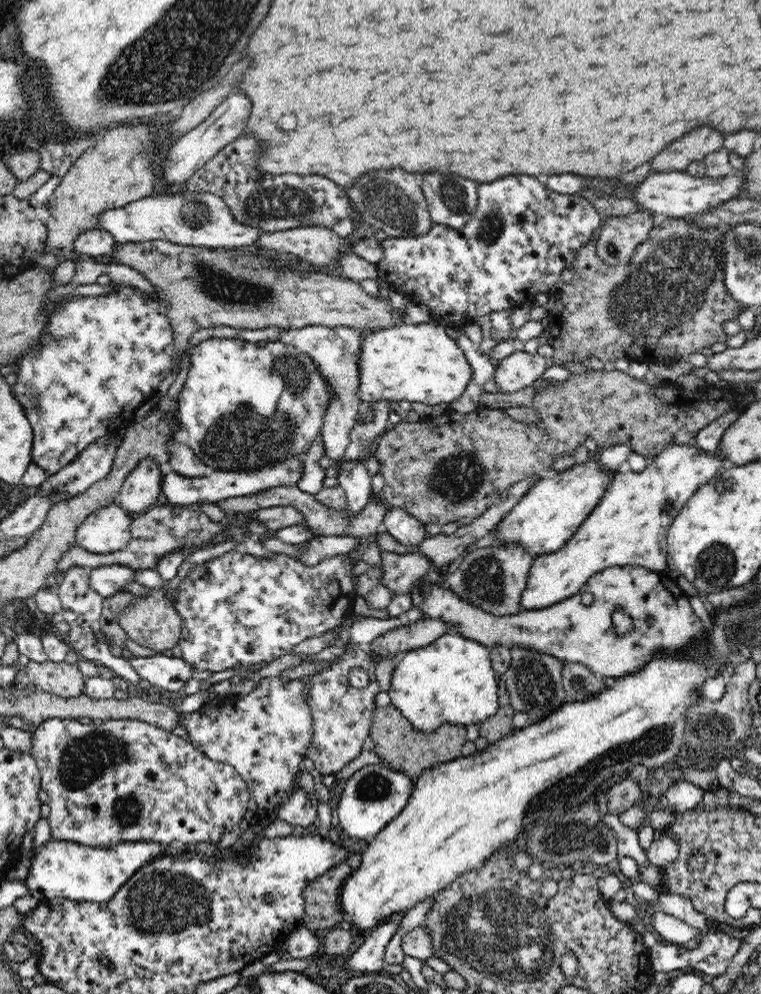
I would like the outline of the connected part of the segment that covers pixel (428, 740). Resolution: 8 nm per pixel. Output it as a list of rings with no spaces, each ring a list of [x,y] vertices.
[[[392,705],[376,709],[373,712],[373,724],[370,738],[374,741],[374,752],[388,768],[398,771],[414,781],[425,769],[431,769],[444,762],[462,757],[462,747],[467,742],[465,727],[444,724],[436,732],[425,734],[418,732],[402,716],[400,710]]]

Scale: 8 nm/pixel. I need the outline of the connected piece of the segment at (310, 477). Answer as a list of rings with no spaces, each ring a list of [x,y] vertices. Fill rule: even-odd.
[[[322,438],[316,439],[308,448],[306,454],[299,456],[299,460],[303,462],[304,470],[300,480],[296,482],[296,487],[300,491],[315,495],[322,490],[322,480],[324,480],[324,469],[318,466],[318,460],[324,457],[324,445]]]

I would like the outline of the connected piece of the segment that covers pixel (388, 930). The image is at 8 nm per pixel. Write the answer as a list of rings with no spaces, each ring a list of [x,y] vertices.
[[[394,913],[386,922],[366,935],[364,944],[357,948],[347,961],[348,968],[354,974],[382,973],[382,969],[386,966],[383,959],[384,950],[404,915],[404,913]]]

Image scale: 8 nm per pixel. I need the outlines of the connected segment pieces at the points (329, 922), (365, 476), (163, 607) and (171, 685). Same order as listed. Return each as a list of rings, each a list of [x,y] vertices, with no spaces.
[[[340,862],[306,884],[302,892],[304,914],[300,926],[314,931],[335,926],[336,922],[344,920],[338,903],[338,892],[342,888],[344,878],[350,872],[352,867],[345,862]]]
[[[350,460],[338,465],[336,475],[338,484],[346,493],[349,512],[358,512],[373,498],[372,477],[362,460]]]
[[[152,589],[147,598],[136,597],[129,610],[121,613],[118,617],[120,626],[128,633],[132,642],[152,648],[152,650],[172,649],[176,646],[182,630],[182,618],[176,613],[176,609],[166,599],[165,589]]]
[[[154,656],[154,658],[136,657],[130,665],[138,673],[140,679],[148,680],[156,689],[164,689],[171,693],[182,691],[188,679],[192,679],[196,671],[176,656]]]

